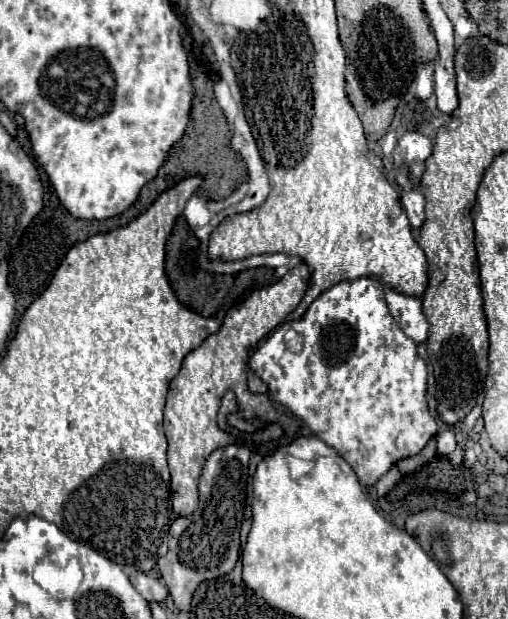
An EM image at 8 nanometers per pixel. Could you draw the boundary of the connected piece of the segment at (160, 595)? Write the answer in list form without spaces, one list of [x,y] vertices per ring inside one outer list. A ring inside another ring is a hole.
[[[141,573],[139,577],[133,577],[133,585],[135,589],[149,601],[157,601],[163,603],[167,597],[167,587],[163,585],[163,581],[155,575],[145,575]]]

